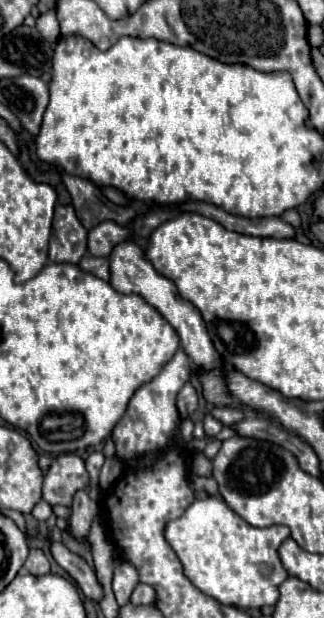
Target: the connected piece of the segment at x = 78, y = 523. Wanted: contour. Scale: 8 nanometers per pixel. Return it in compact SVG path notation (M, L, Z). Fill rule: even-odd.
M77 490L71 506L71 534L81 542L89 534L89 526L99 512L99 504L89 498L87 490Z

